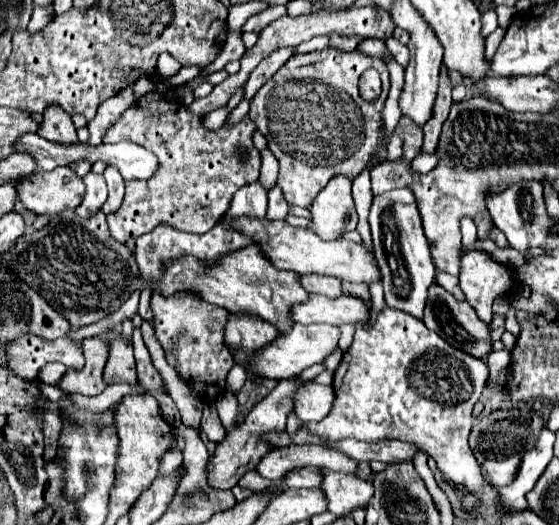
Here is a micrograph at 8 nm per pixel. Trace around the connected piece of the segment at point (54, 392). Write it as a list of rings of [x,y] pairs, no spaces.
[[[38,380],[36,381],[36,385],[38,385],[40,389],[40,393],[44,399],[49,399],[51,401],[58,401],[63,395],[64,391],[61,390],[56,385],[48,385],[44,384]]]

